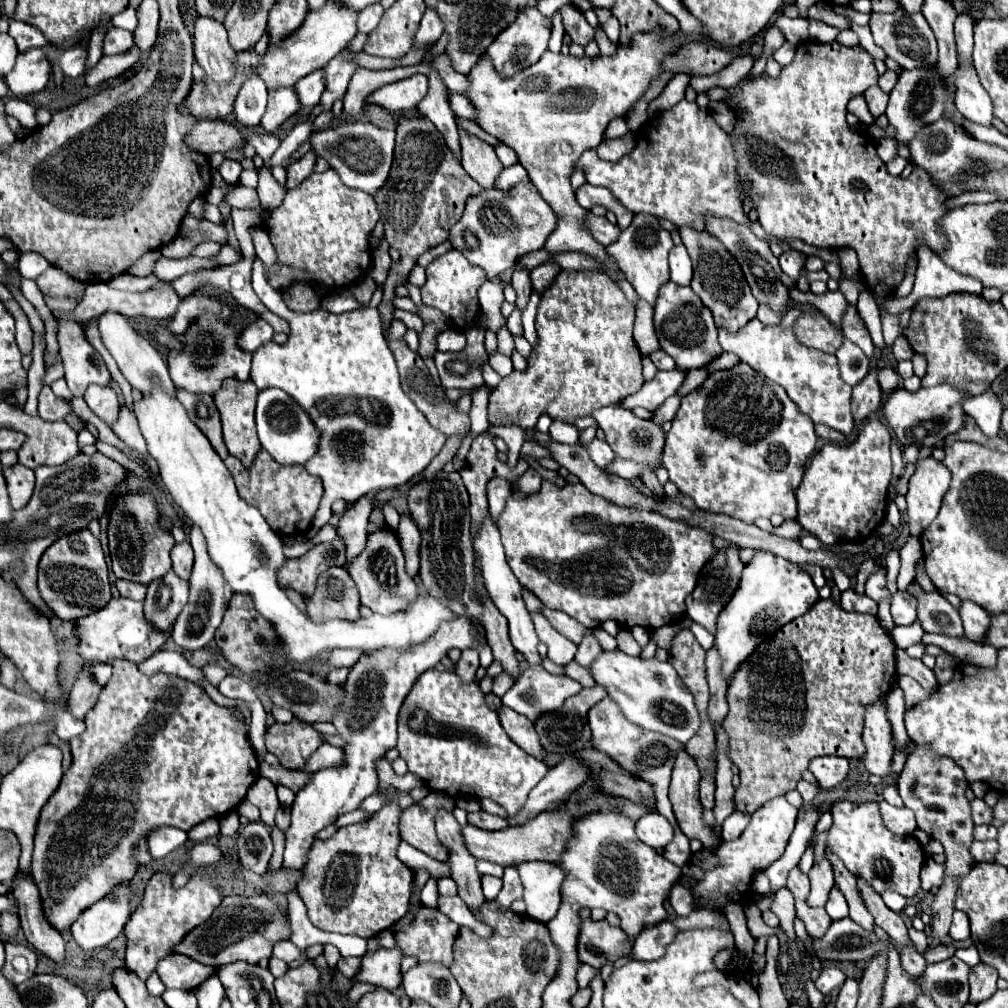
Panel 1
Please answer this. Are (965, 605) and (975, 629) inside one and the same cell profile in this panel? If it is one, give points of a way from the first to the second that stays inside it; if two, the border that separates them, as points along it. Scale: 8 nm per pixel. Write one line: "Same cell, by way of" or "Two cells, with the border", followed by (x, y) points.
Same cell, by way of (971, 628)

